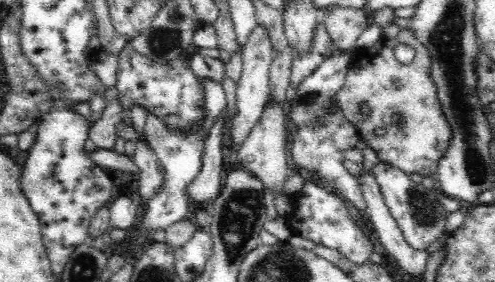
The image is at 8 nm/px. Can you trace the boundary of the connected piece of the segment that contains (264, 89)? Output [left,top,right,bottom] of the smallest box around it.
[229,24,273,150]

